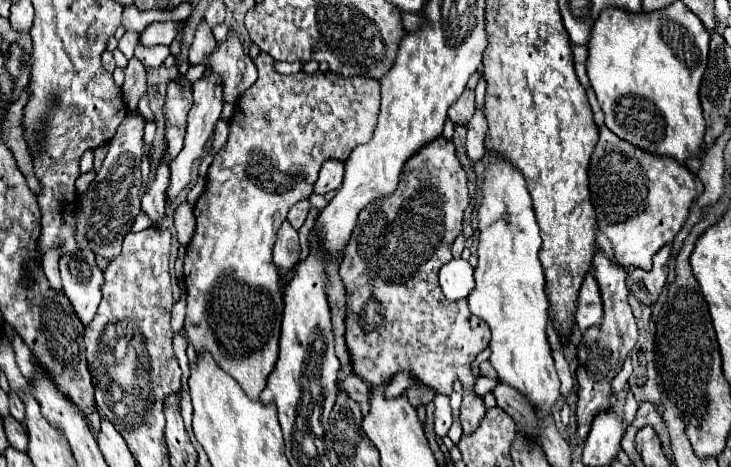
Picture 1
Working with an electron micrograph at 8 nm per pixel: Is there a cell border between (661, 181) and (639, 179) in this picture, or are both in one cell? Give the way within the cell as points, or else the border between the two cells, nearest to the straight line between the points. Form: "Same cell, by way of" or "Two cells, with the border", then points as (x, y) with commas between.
Same cell, by way of (657, 184)

